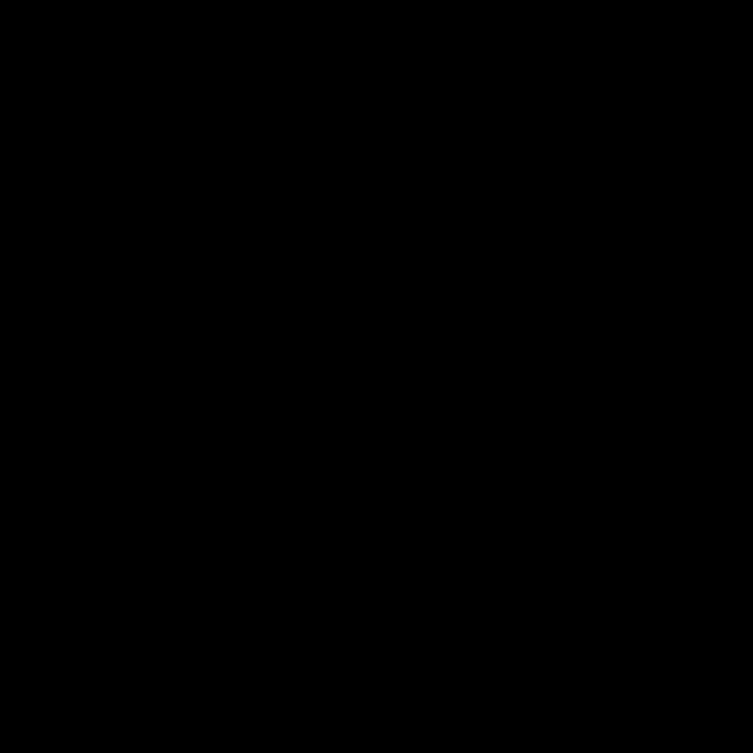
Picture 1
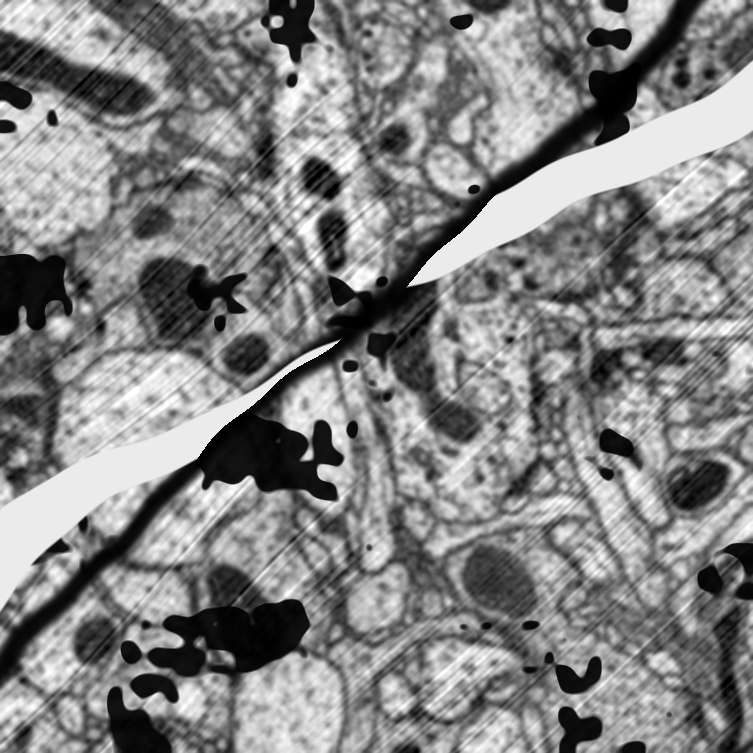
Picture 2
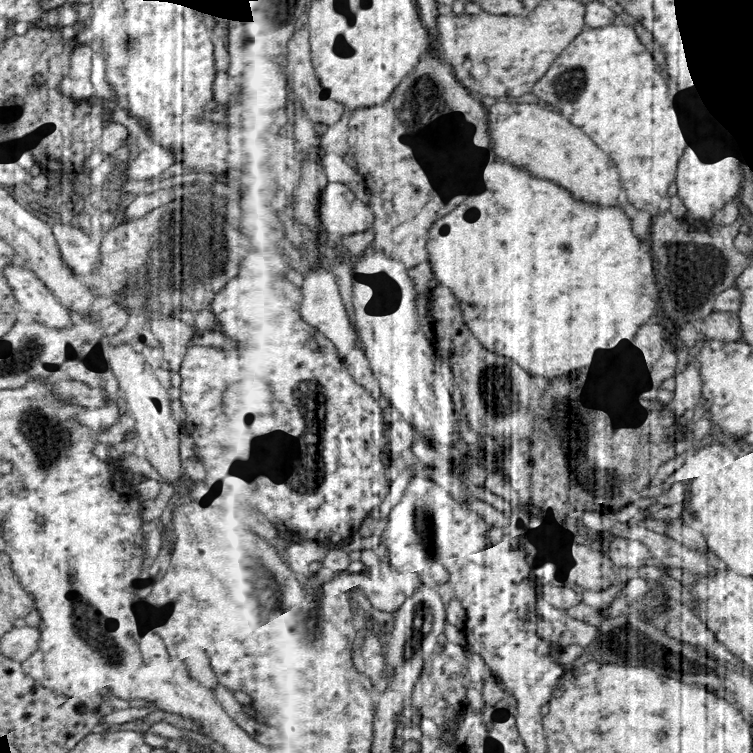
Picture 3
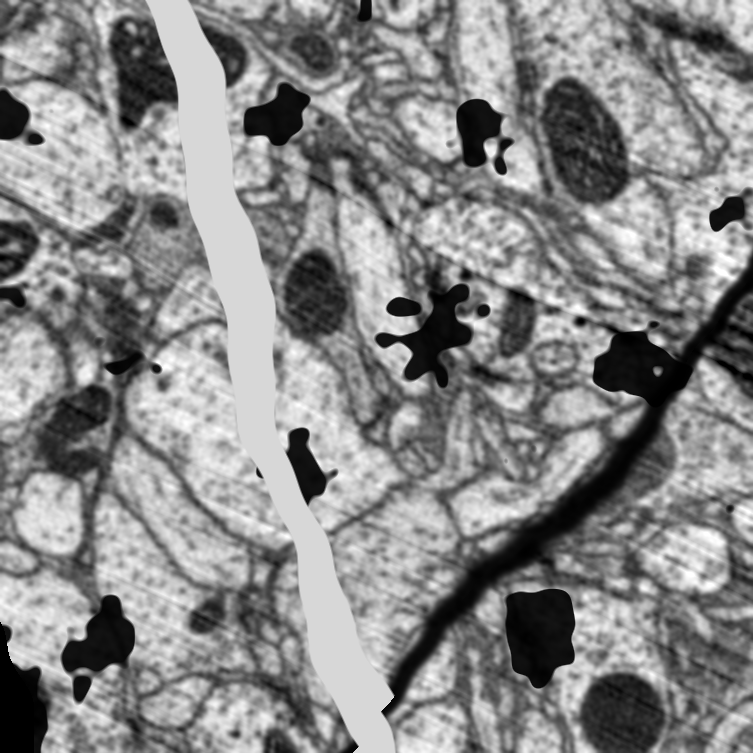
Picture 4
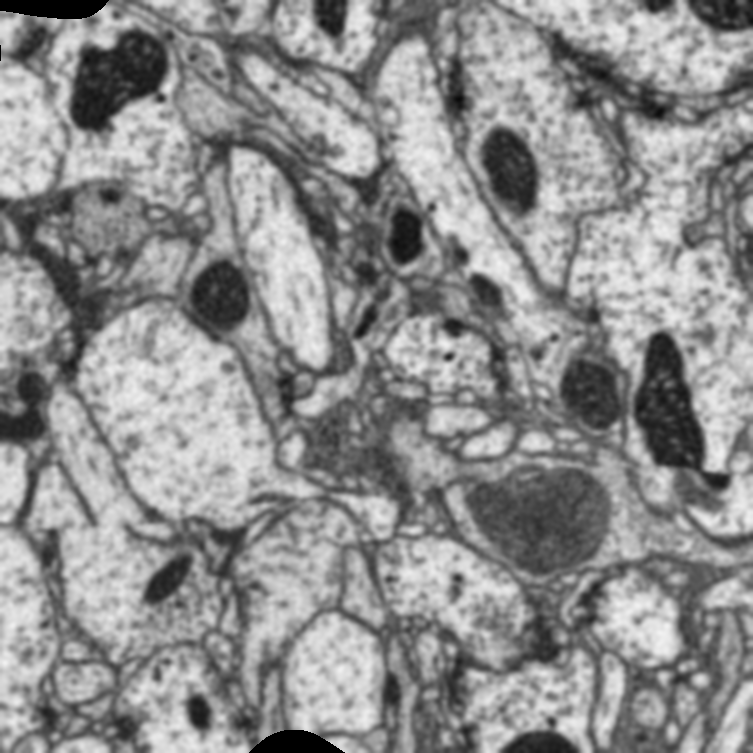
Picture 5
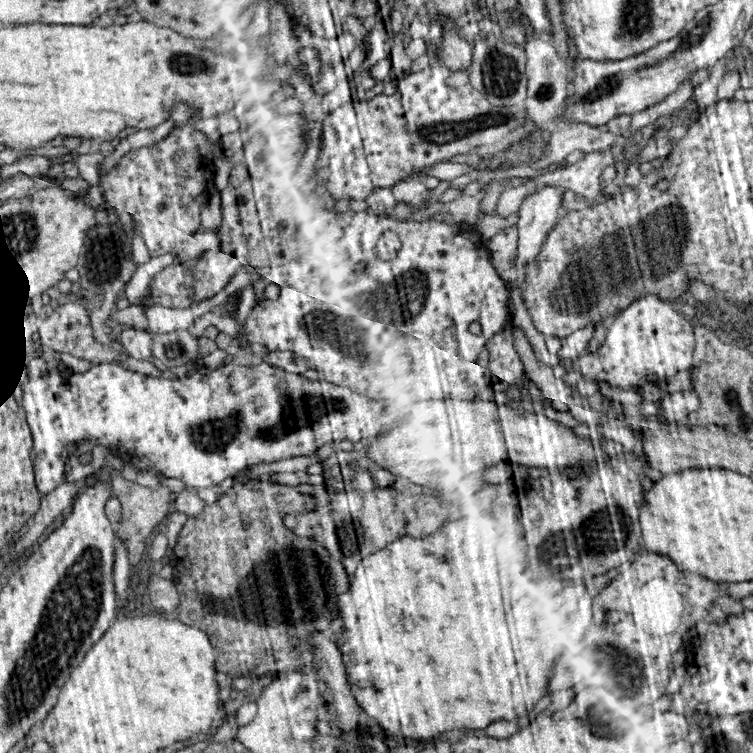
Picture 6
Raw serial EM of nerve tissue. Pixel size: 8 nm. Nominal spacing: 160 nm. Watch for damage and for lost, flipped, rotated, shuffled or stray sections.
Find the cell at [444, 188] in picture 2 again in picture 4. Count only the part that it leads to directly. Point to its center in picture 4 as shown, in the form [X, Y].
[439, 128]

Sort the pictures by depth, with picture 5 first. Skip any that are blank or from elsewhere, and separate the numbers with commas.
5, 4, 3, 2, 6

